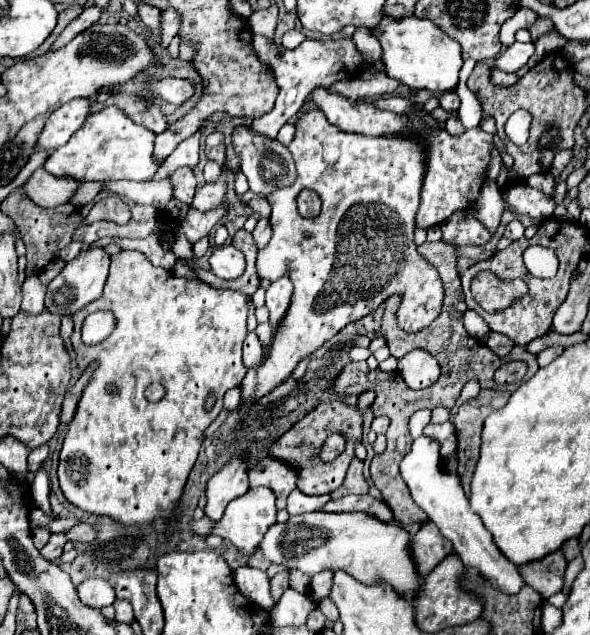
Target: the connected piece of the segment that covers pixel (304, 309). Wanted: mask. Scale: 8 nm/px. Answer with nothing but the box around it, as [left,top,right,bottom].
[239,110,443,416]

